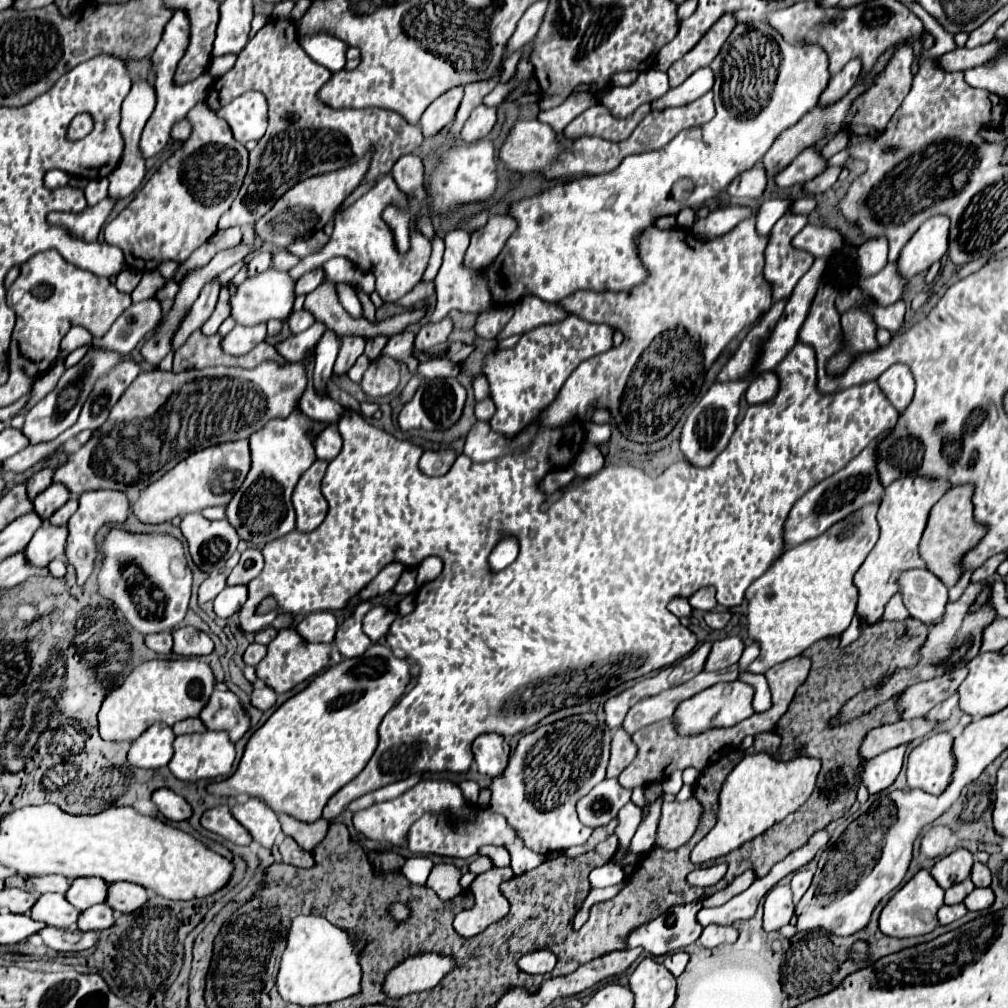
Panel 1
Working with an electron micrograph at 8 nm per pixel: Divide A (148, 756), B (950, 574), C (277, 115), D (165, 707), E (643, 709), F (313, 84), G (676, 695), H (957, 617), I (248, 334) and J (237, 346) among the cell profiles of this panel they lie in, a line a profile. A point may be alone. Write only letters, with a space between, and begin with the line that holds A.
A
B
C F
D
E G
H
I J

